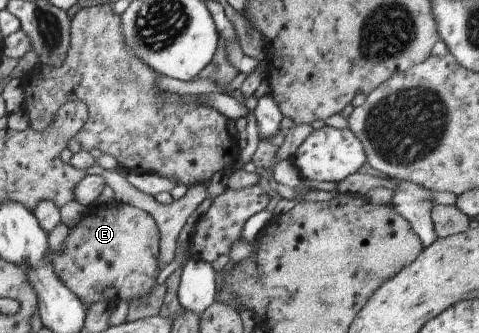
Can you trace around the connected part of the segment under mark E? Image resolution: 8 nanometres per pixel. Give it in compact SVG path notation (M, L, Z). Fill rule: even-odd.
M118 202L90 205L81 213L79 221L68 228L62 252L47 247L45 261L81 303L106 303L113 310L115 304L125 301L137 303L157 285L159 273L160 235L155 220L142 208Z

